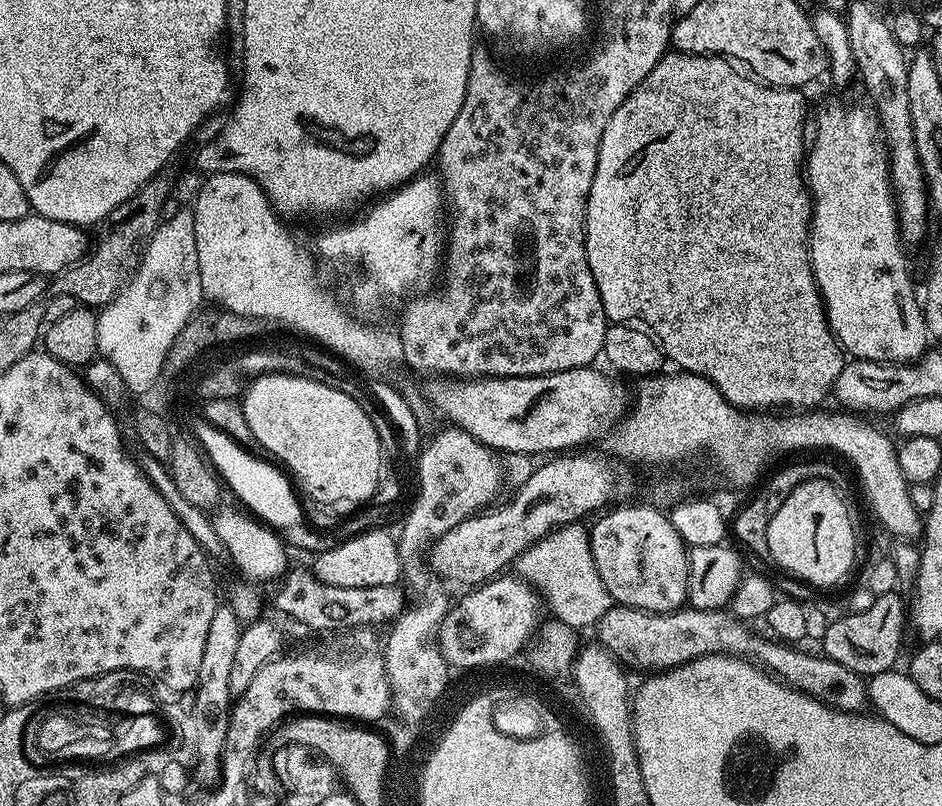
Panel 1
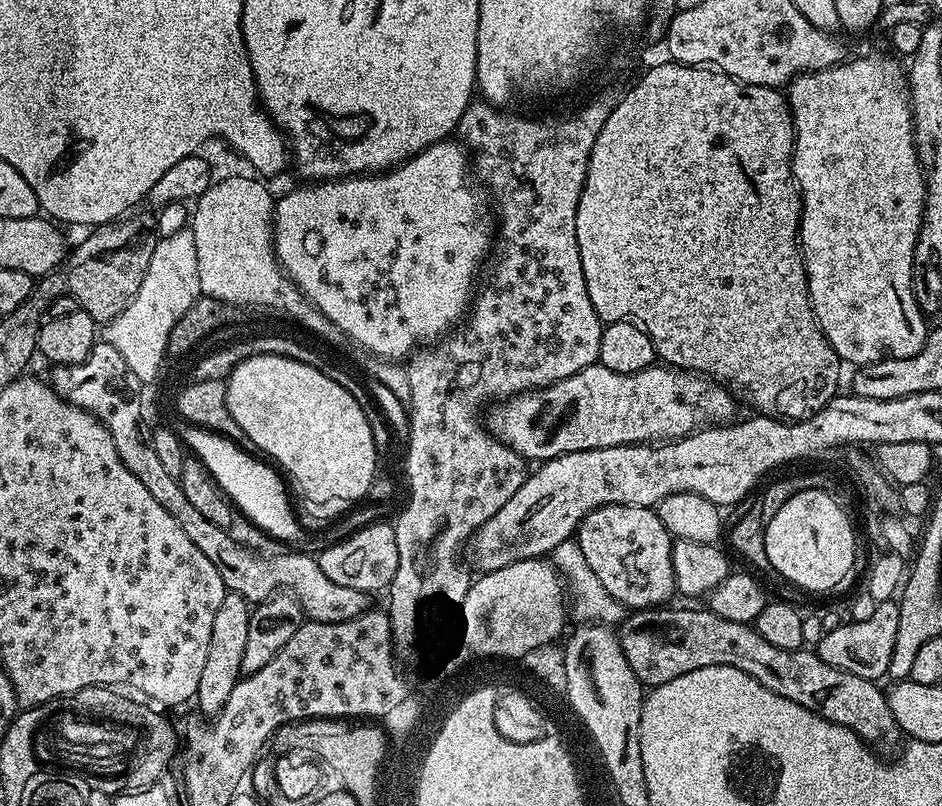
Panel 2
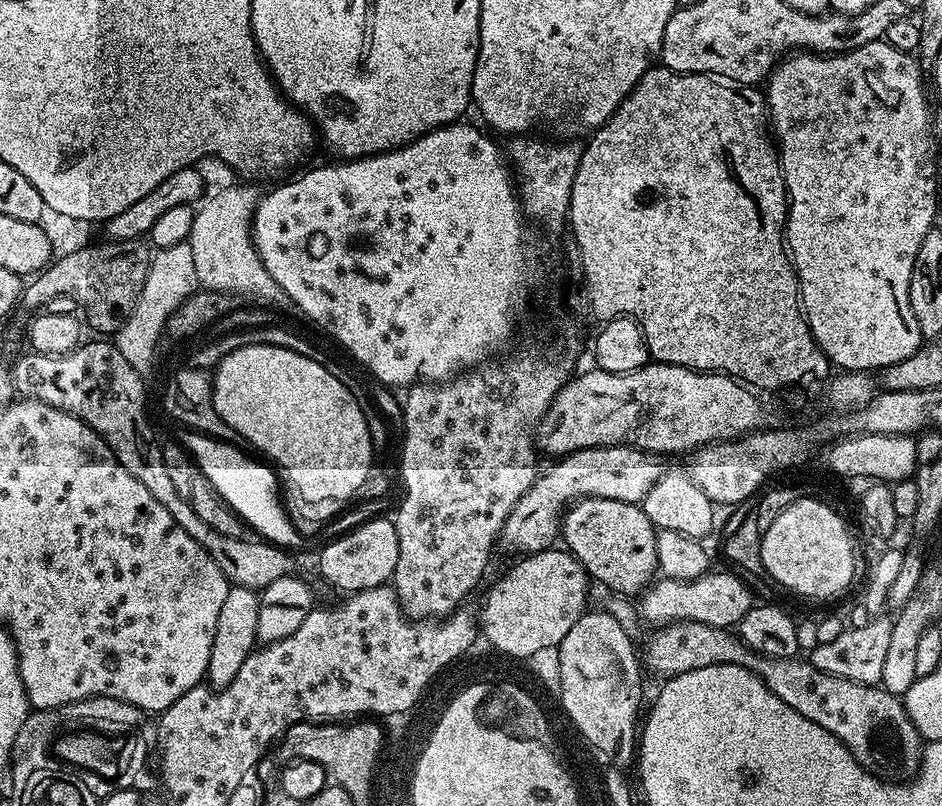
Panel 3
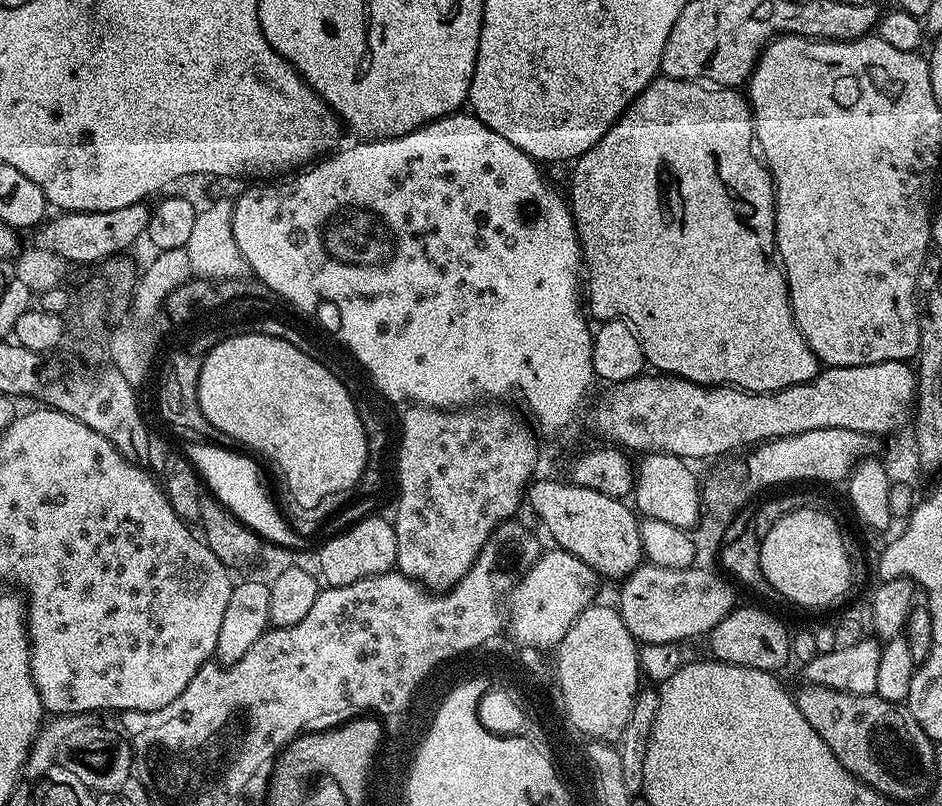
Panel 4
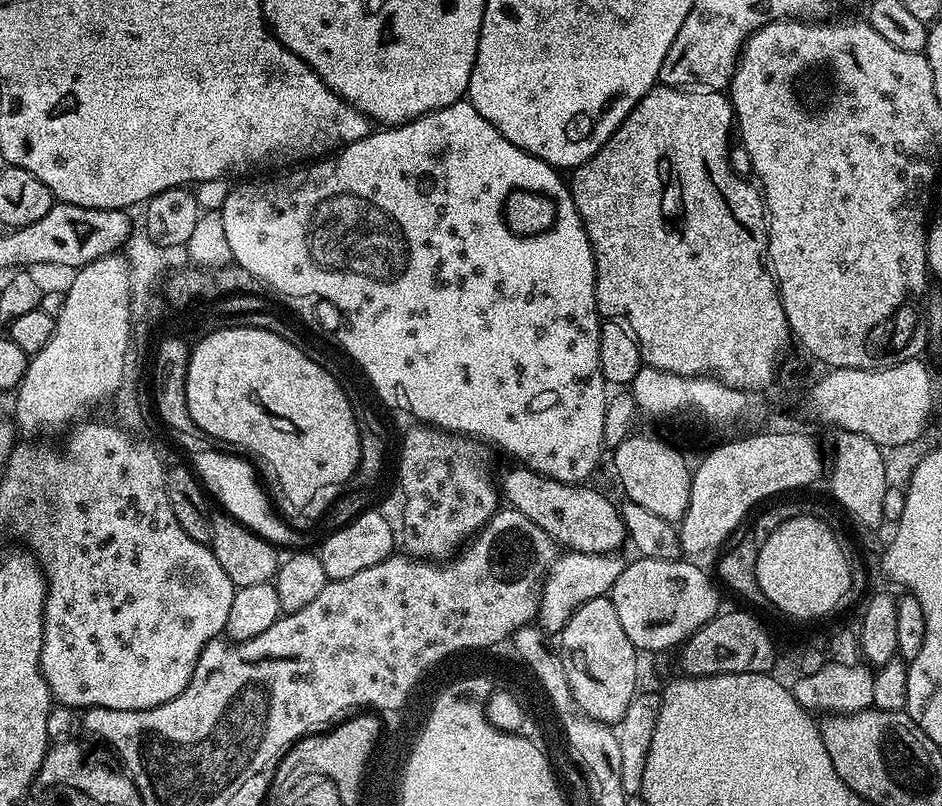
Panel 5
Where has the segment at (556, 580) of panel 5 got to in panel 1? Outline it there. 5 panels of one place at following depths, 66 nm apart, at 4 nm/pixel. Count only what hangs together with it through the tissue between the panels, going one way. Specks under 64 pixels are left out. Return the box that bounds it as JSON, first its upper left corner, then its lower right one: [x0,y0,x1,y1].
[438,574,542,664]

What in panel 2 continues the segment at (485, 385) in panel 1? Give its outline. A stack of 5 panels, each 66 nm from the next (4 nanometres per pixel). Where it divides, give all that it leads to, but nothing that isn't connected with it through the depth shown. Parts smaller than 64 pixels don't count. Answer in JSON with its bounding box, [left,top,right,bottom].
[486,362,736,462]

